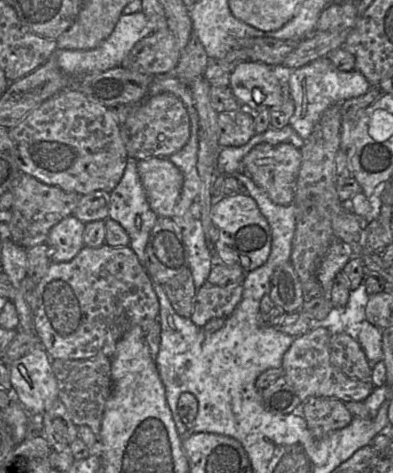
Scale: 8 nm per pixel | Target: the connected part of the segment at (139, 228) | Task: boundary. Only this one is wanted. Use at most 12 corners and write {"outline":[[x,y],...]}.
{"outline":[[128,157],[109,193],[107,218],[129,236],[144,267],[146,243],[158,215],[149,206]]}

